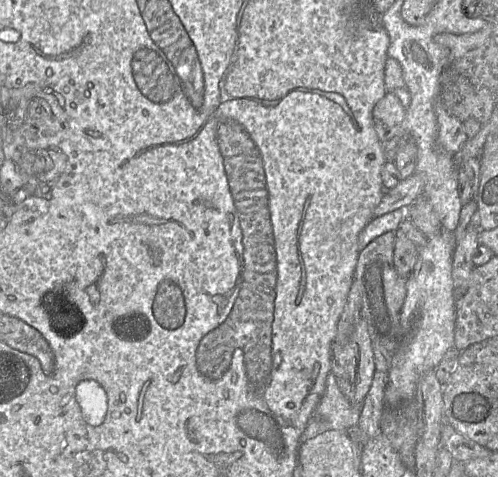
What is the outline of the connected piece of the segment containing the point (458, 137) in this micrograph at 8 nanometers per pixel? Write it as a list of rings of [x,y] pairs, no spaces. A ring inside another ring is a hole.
[[[440,94],[434,110],[438,124],[437,142],[443,150],[455,156],[468,139],[463,122],[447,111],[440,101]]]

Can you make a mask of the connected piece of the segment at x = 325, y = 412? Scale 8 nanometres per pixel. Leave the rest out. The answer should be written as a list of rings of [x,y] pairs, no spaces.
[[[330,372],[324,394],[301,436],[301,442],[328,430],[346,431],[358,424],[360,414],[361,411],[351,407],[350,402],[340,391],[335,376]]]

